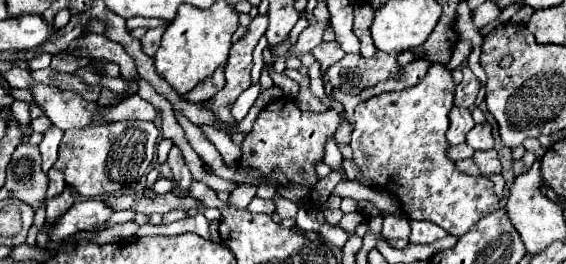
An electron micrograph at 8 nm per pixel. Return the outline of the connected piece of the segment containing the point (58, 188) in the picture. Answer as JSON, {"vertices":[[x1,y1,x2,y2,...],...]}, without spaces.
{"vertices":[[54,167,48,171,48,191,46,191,46,197,52,199,56,195,60,195,64,191,66,183,64,183,64,175,60,175,60,171,56,171]]}

